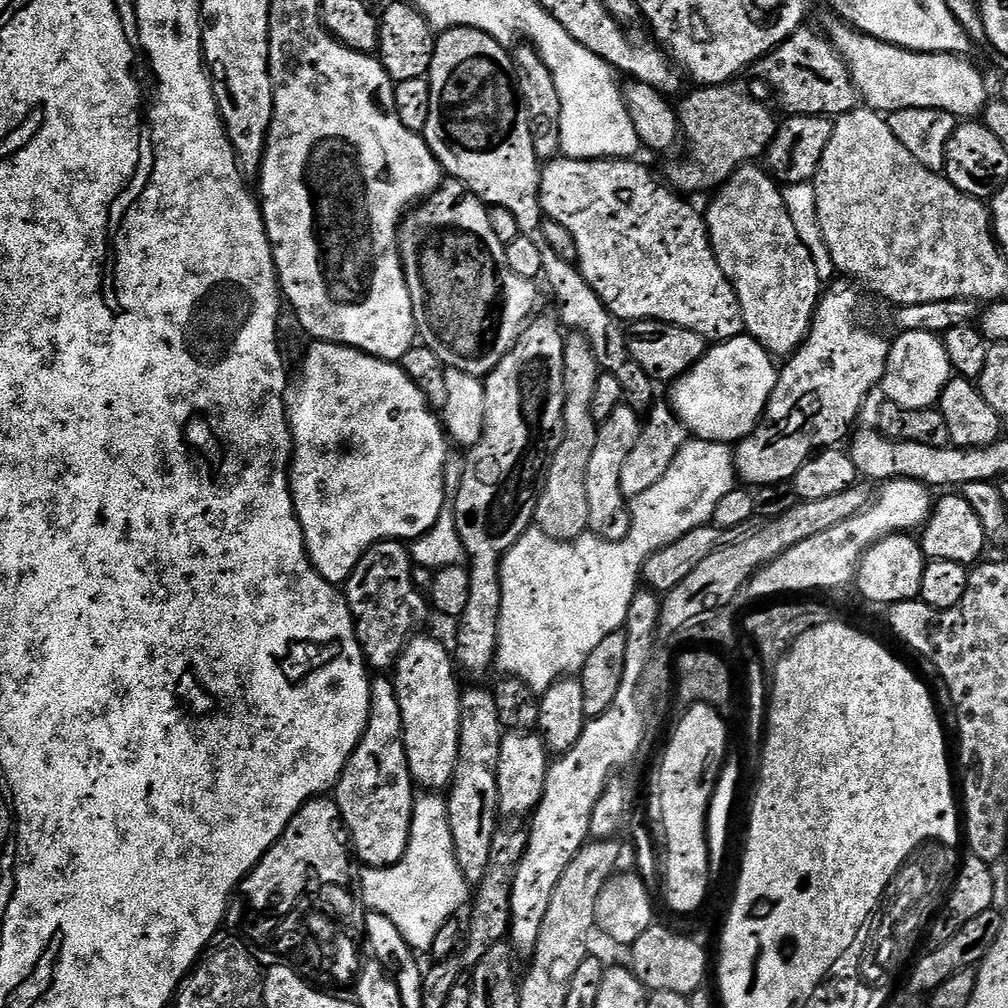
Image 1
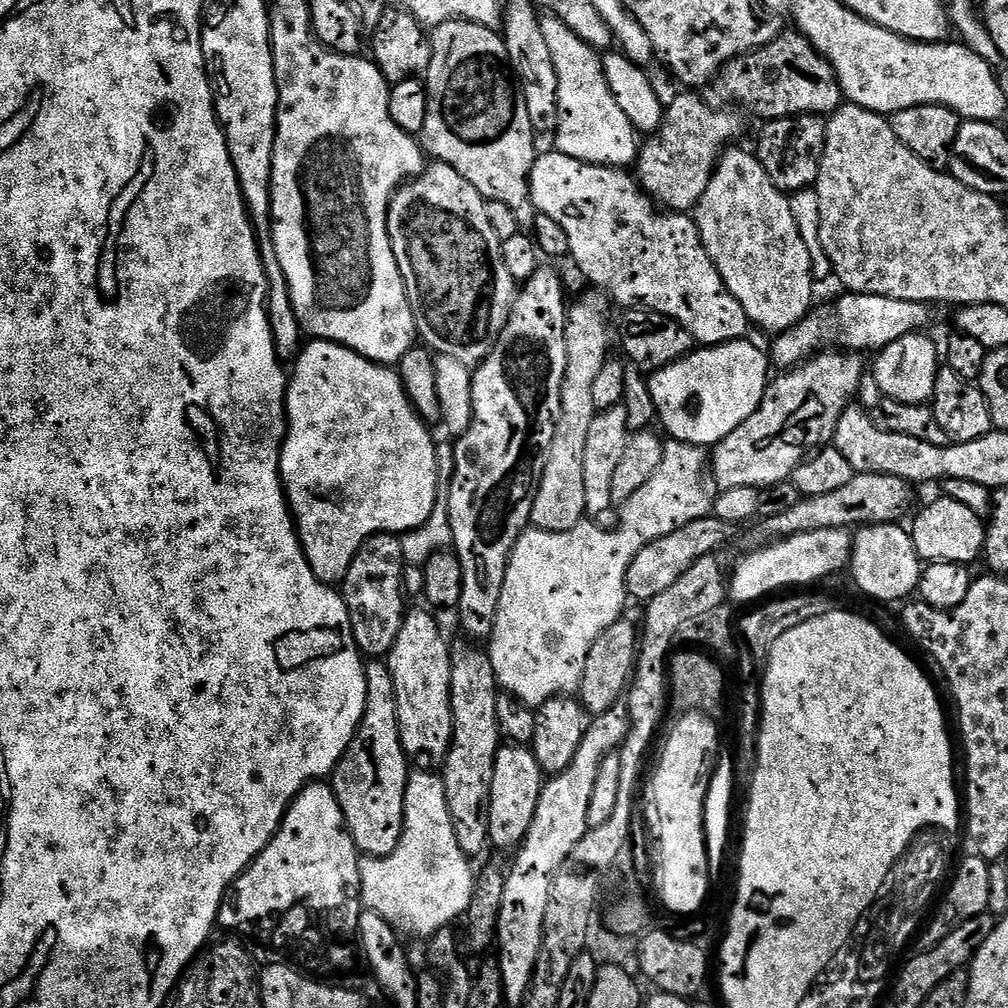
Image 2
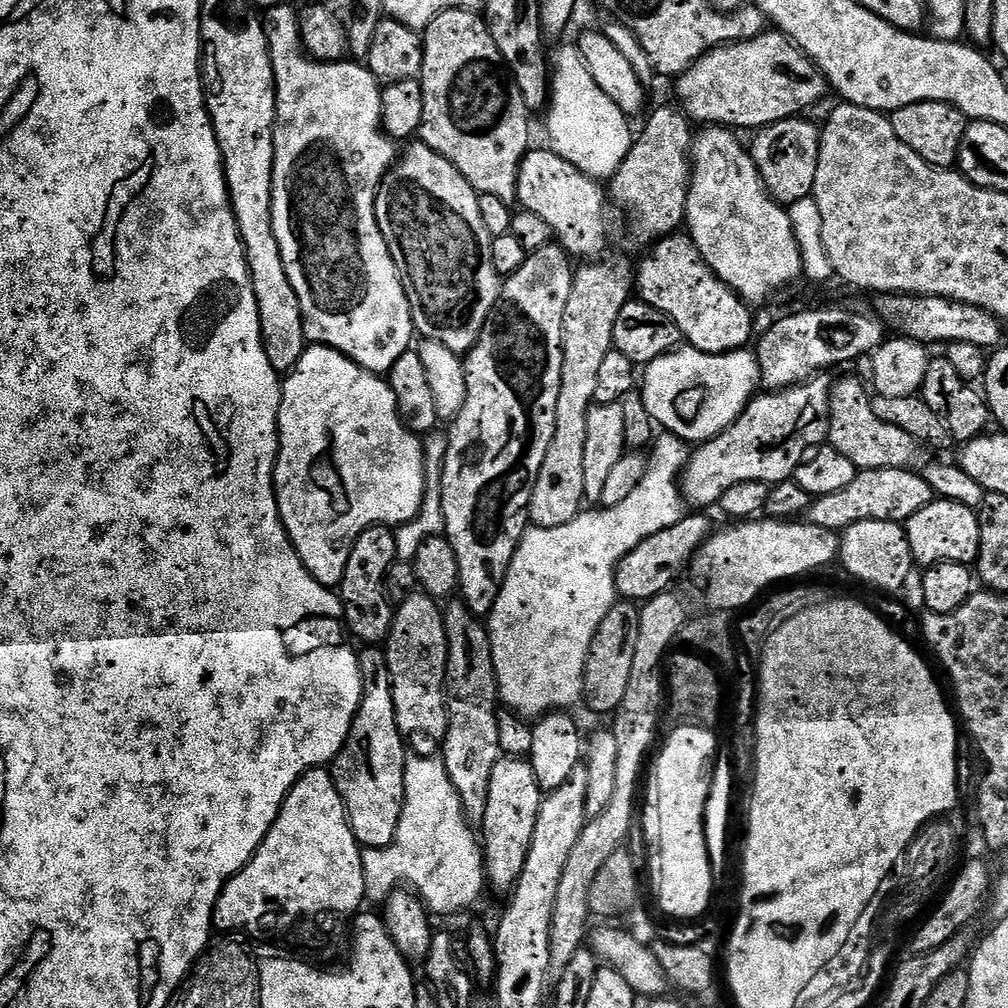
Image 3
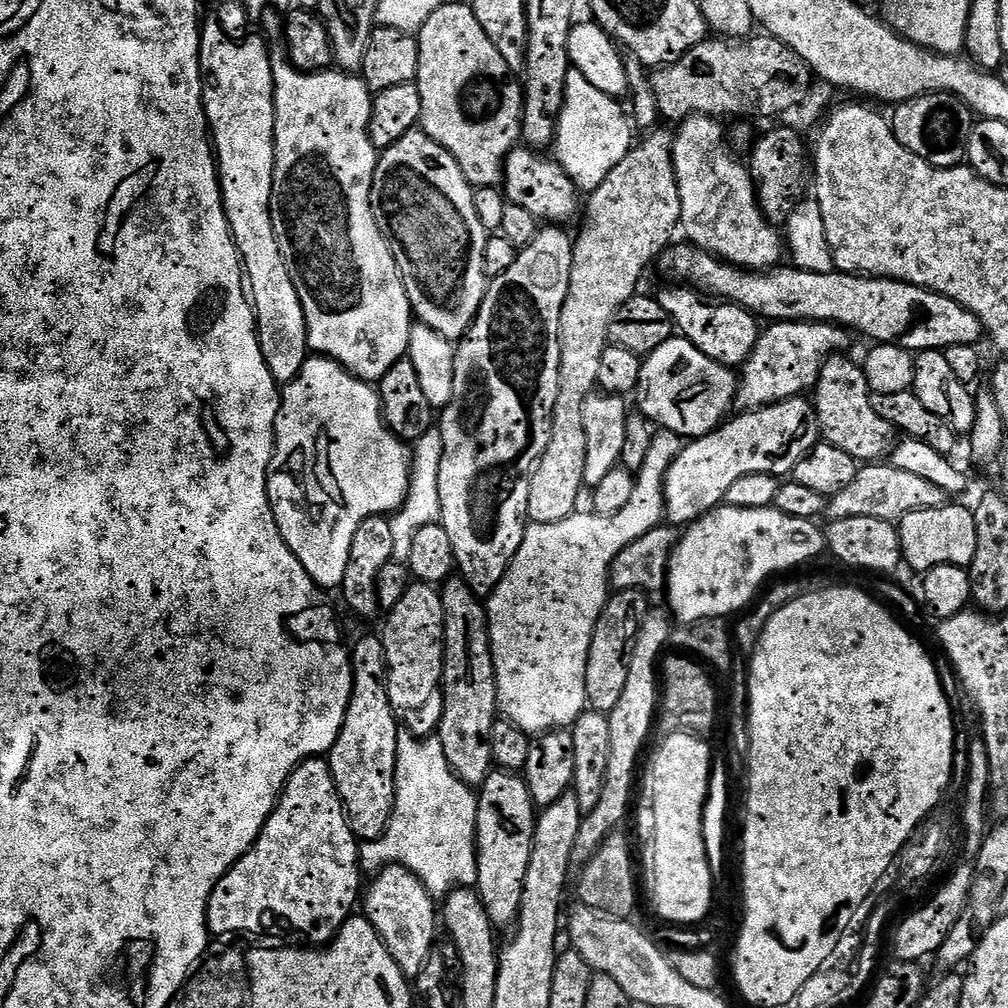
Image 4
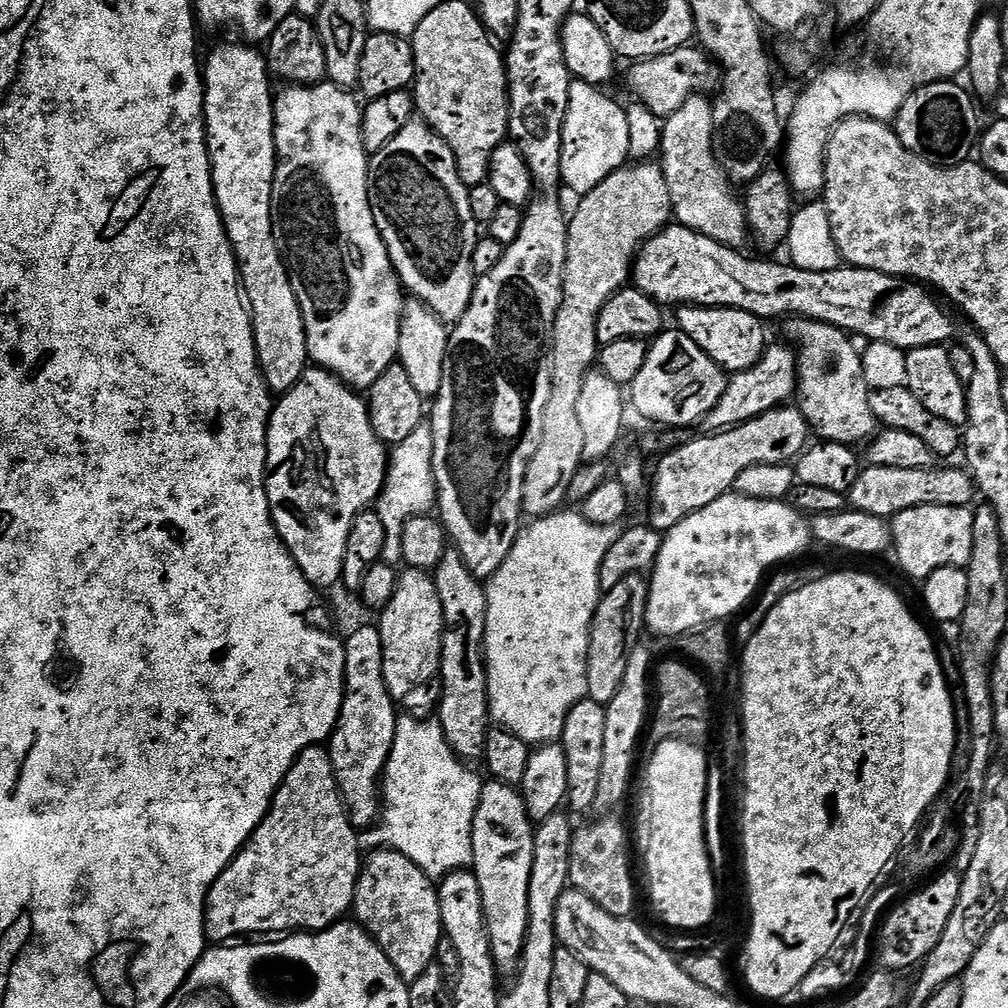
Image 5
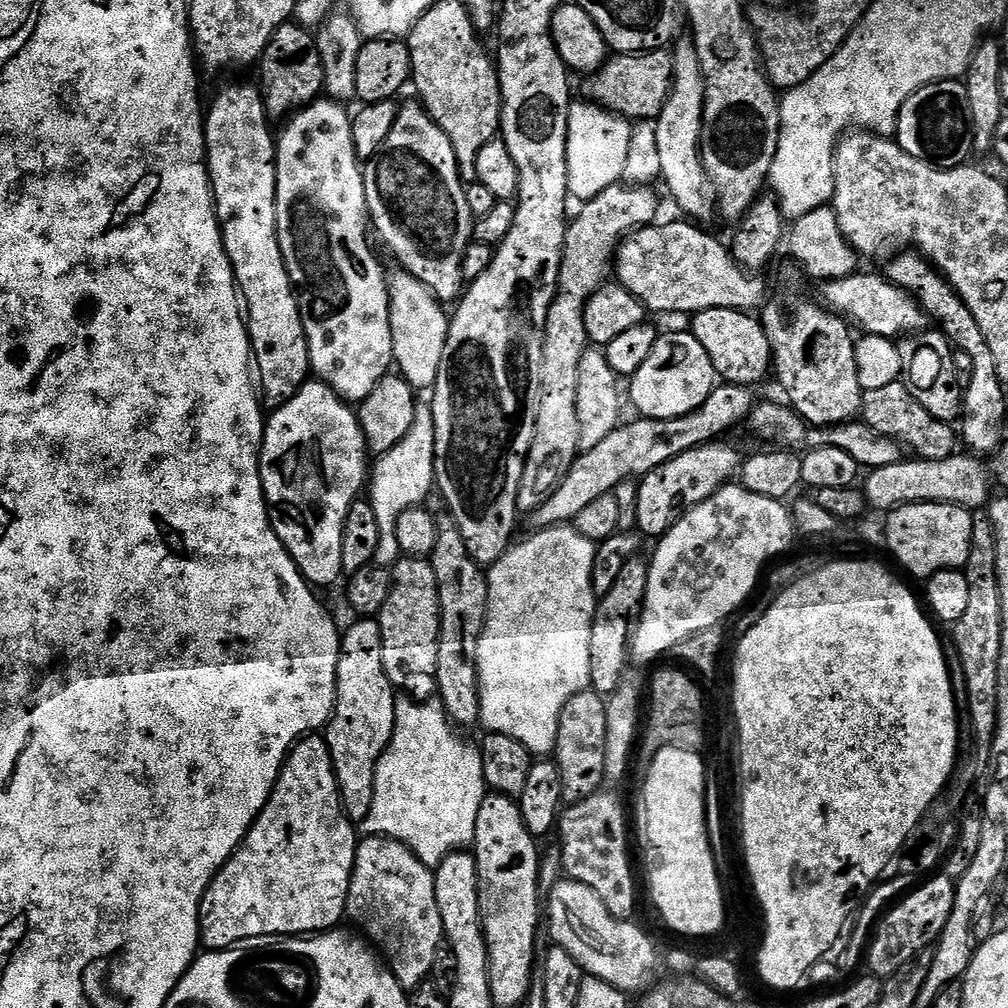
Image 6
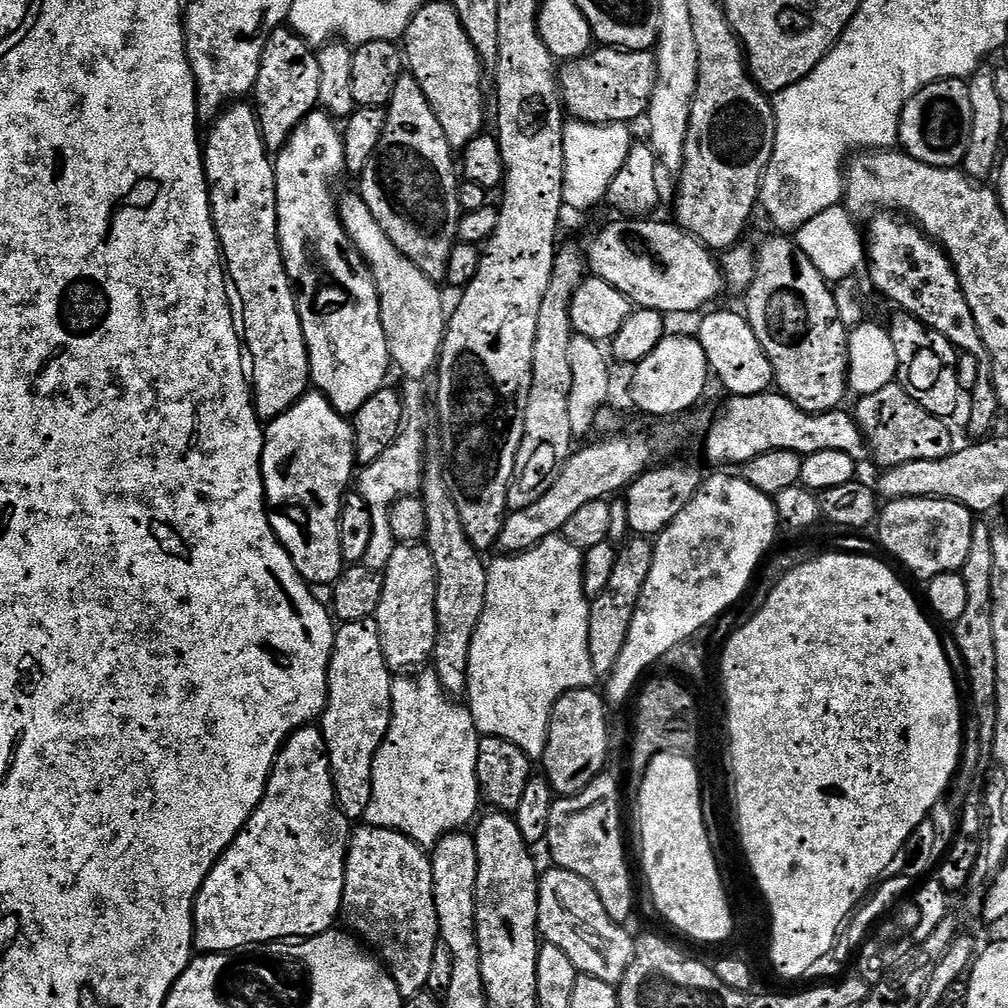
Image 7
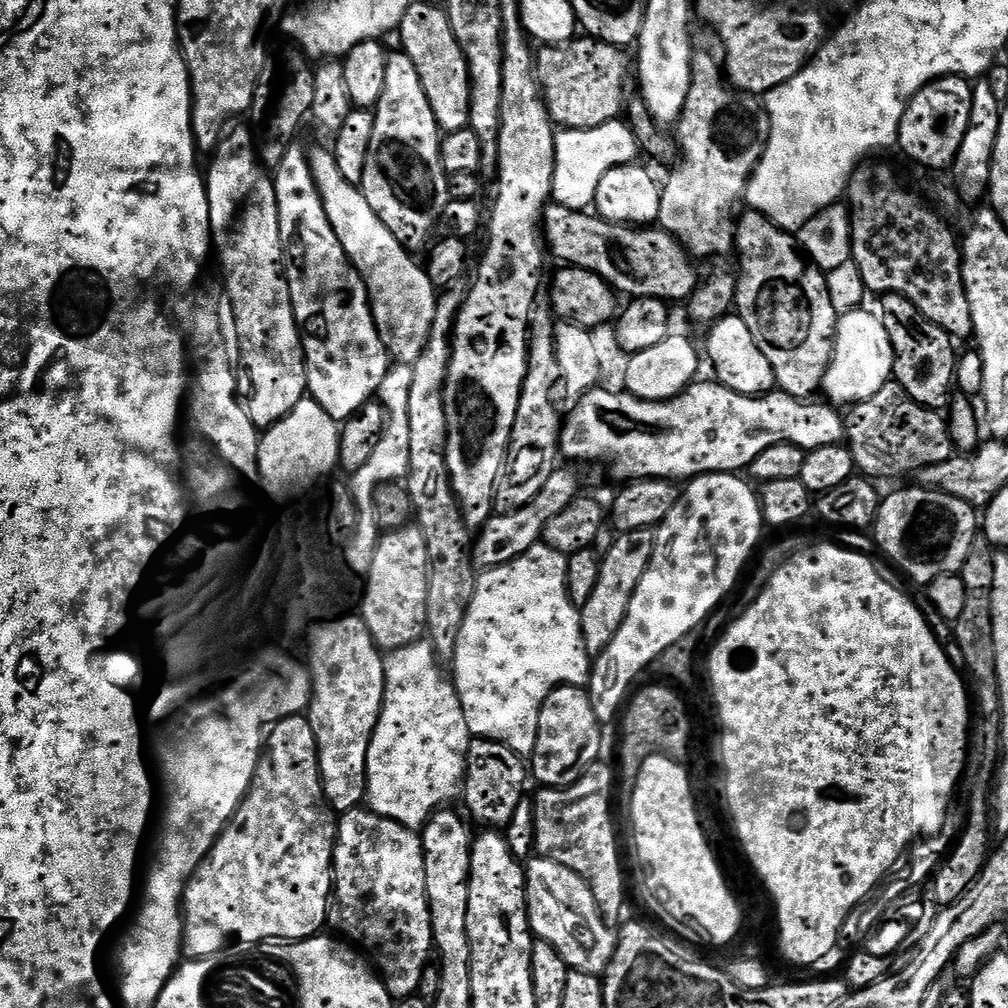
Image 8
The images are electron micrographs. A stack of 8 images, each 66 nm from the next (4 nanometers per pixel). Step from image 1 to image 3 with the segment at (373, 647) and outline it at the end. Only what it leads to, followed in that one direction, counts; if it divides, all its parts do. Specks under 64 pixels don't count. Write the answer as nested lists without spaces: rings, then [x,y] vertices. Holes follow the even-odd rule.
[[[375,524],[354,542],[350,558],[346,562],[346,574],[338,586],[338,595],[344,605],[344,623],[347,631],[356,636],[364,646],[380,646],[387,641],[392,629],[394,601],[388,591],[388,571],[392,569],[398,557],[396,554],[396,533],[391,527]]]

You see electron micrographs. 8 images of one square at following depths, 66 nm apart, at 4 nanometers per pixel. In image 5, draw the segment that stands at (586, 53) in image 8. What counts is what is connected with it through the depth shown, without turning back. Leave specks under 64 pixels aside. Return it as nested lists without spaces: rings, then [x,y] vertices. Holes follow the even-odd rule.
[[[685,46],[653,60],[638,60],[629,68],[628,88],[636,95],[633,97],[661,118],[674,114],[691,96],[715,93],[722,83],[720,65],[699,46]]]

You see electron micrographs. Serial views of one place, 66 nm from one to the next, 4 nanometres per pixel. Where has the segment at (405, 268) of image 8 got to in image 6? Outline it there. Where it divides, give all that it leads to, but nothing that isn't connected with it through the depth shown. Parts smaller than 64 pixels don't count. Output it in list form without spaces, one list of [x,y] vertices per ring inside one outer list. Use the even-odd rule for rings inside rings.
[[[403,270],[395,271],[387,273],[392,359],[399,375],[404,376],[412,388],[428,390],[435,385],[438,366],[442,366],[442,350],[446,350],[450,316],[447,311],[444,313],[445,305],[425,284],[418,282],[418,278]]]

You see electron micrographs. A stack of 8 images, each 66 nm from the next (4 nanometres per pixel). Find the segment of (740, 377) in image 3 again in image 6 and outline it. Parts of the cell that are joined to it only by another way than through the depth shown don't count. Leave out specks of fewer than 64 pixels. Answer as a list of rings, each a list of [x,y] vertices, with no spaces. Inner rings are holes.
[[[684,330],[668,332],[665,336],[664,333],[657,335],[654,350],[650,350],[650,358],[642,362],[640,369],[630,378],[630,384],[632,384],[632,404],[640,411],[637,413],[641,417],[649,420],[669,420],[698,410],[698,406],[702,406],[702,402],[706,402],[713,388],[717,387],[718,377],[710,362],[710,354],[702,350],[702,342],[698,342],[698,338],[692,335],[691,331]]]

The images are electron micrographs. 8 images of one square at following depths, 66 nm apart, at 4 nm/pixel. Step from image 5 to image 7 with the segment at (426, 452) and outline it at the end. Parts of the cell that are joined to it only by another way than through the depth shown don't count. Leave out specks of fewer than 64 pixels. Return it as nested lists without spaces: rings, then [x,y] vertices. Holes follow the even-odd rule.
[[[424,380],[403,381],[404,424],[400,428],[398,438],[384,451],[373,464],[367,465],[358,476],[358,491],[366,498],[366,506],[370,506],[370,518],[374,526],[370,530],[370,542],[366,542],[366,554],[362,561],[364,567],[383,573],[390,554],[396,549],[397,542],[390,534],[390,510],[392,503],[400,496],[419,493],[420,482],[424,478],[424,426],[430,420],[430,412],[424,409]],[[360,480],[360,484],[359,484]]]

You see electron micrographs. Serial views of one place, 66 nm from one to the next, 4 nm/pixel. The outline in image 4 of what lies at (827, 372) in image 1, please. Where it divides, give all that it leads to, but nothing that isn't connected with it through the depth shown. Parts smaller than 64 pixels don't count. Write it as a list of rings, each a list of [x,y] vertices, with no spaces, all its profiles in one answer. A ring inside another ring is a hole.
[[[808,398],[772,404],[769,408],[759,408],[757,412],[741,412],[716,431],[689,439],[674,462],[670,462],[670,470],[664,479],[667,523],[690,526],[695,520],[716,511],[726,501],[726,490],[730,490],[738,478],[746,478],[746,474],[787,477],[820,439],[816,409]]]

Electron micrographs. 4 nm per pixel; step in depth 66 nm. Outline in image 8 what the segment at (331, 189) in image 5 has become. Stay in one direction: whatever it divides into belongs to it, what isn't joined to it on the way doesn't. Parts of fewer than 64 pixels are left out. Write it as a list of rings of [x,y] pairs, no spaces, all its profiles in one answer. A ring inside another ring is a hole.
[[[289,147],[280,165],[274,169],[278,222],[284,247],[284,275],[288,277],[292,309],[300,328],[304,361],[308,367],[307,395],[316,400],[330,418],[343,422],[379,393],[382,378],[386,378],[390,367],[390,357],[376,329],[366,286],[356,267],[348,261],[346,250],[342,250],[342,242],[338,242],[338,234],[334,234],[330,218],[326,218],[322,198],[314,186],[308,165],[308,152],[296,147]]]

